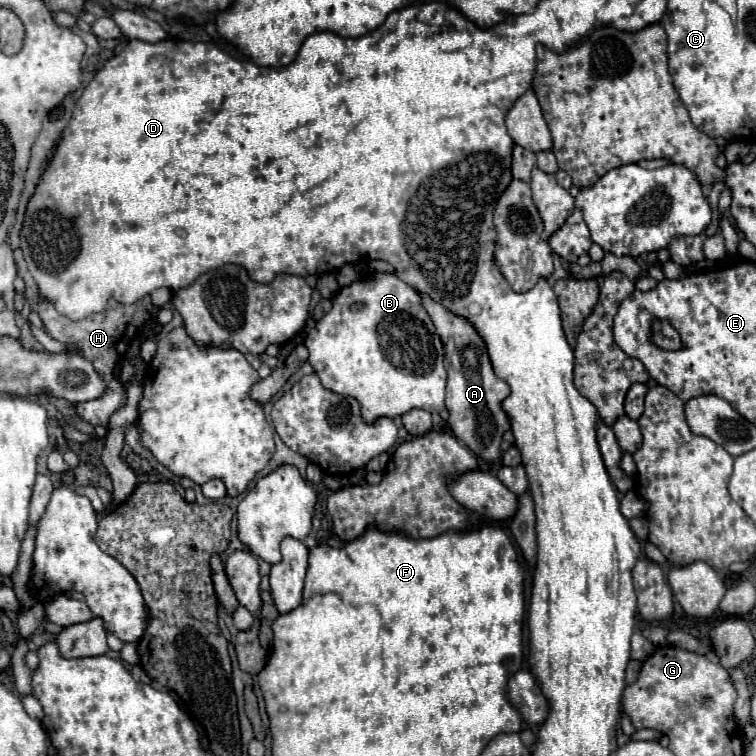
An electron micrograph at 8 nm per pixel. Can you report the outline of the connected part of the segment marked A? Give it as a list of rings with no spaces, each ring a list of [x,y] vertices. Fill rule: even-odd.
[[[422,295],[422,303],[428,315],[432,317],[434,327],[446,351],[444,365],[448,371],[448,383],[446,383],[446,409],[450,411],[448,425],[452,433],[460,437],[460,441],[464,441],[474,451],[476,457],[484,461],[496,461],[500,457],[502,435],[504,431],[510,429],[508,415],[500,407],[502,399],[510,393],[510,387],[494,375],[486,345],[468,321],[446,311],[442,305],[436,305],[436,301],[432,301],[430,297]]]

